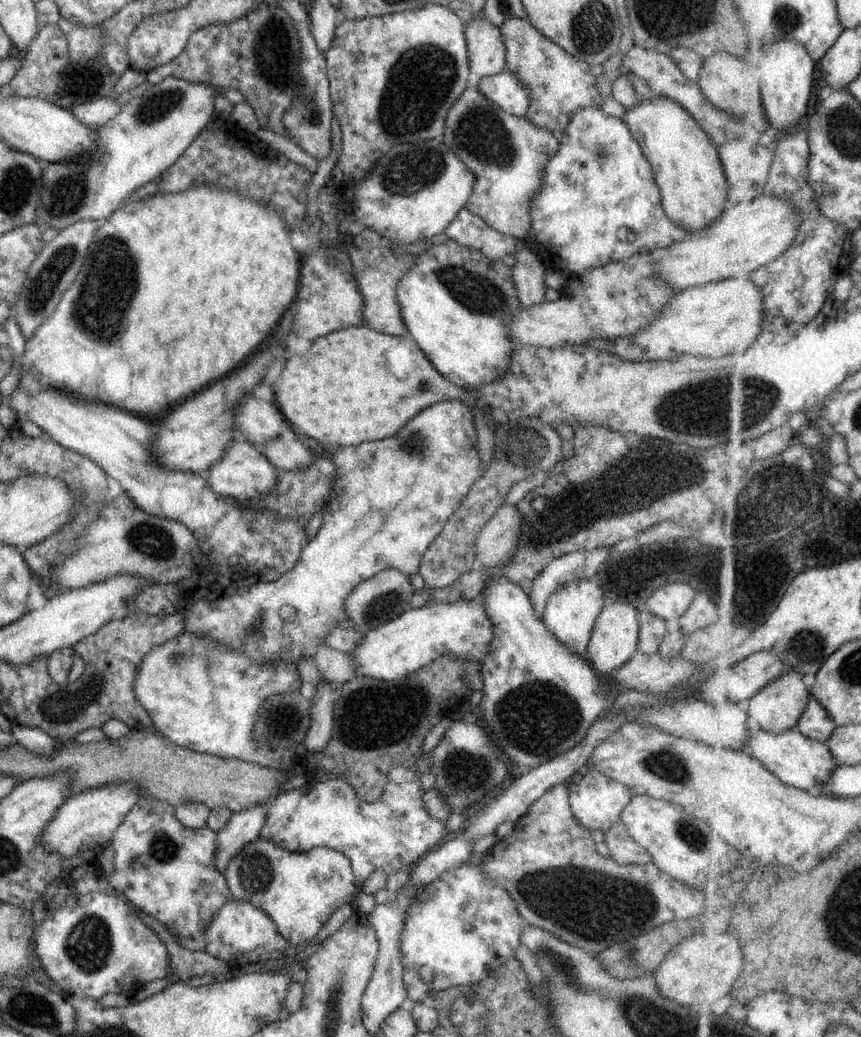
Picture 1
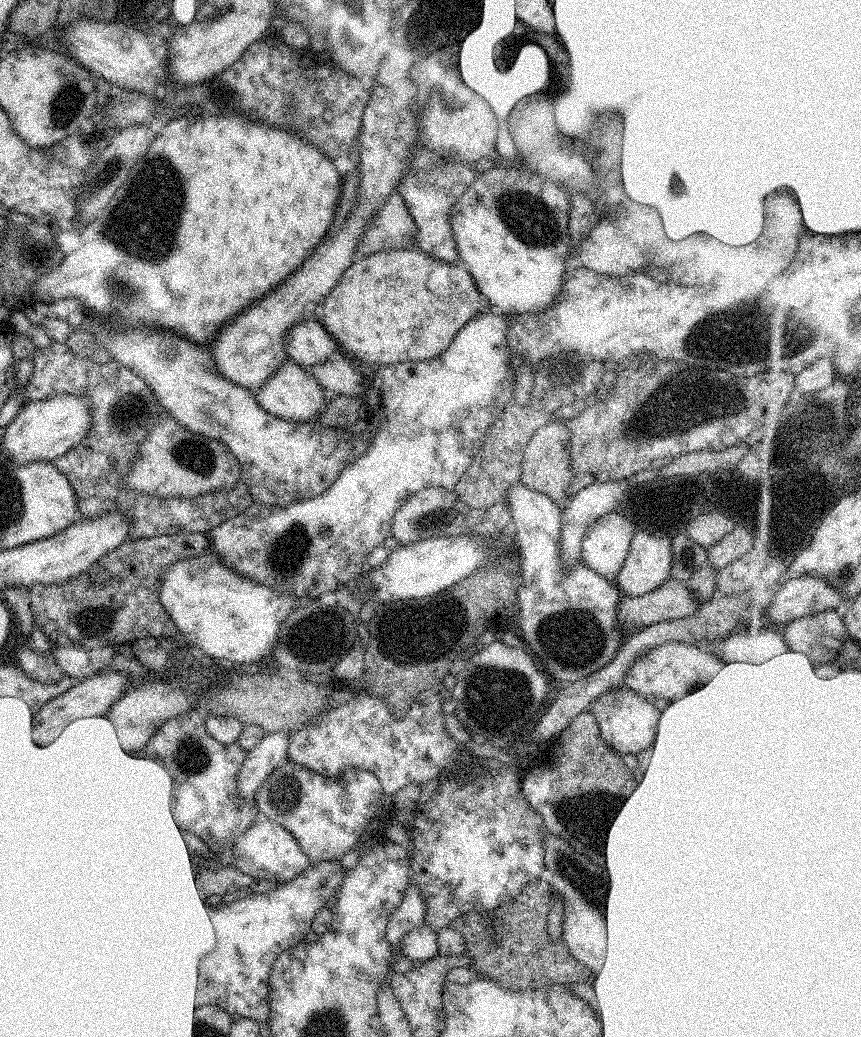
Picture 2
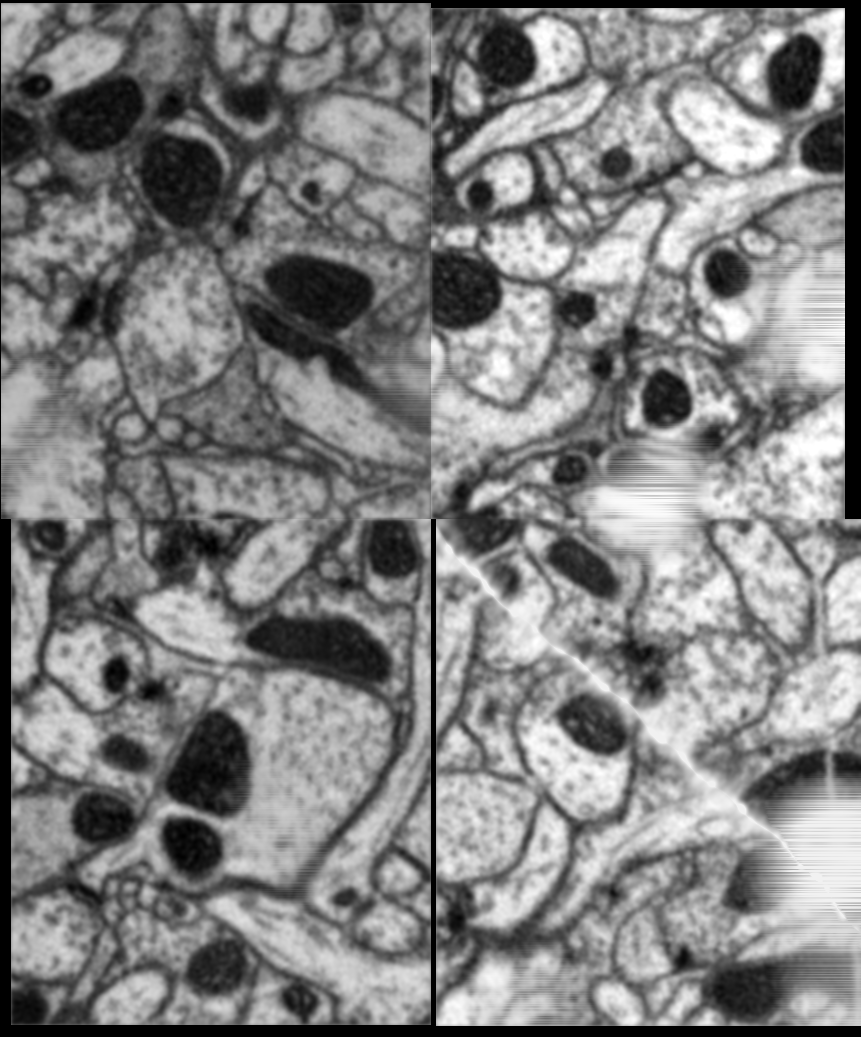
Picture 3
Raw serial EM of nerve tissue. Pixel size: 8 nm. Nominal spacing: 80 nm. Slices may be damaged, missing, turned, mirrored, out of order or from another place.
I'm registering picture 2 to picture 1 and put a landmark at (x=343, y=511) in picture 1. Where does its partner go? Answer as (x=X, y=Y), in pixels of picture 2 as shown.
(x=382, y=429)

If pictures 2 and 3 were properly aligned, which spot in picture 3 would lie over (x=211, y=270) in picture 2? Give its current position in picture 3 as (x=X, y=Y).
(x=281, y=812)

